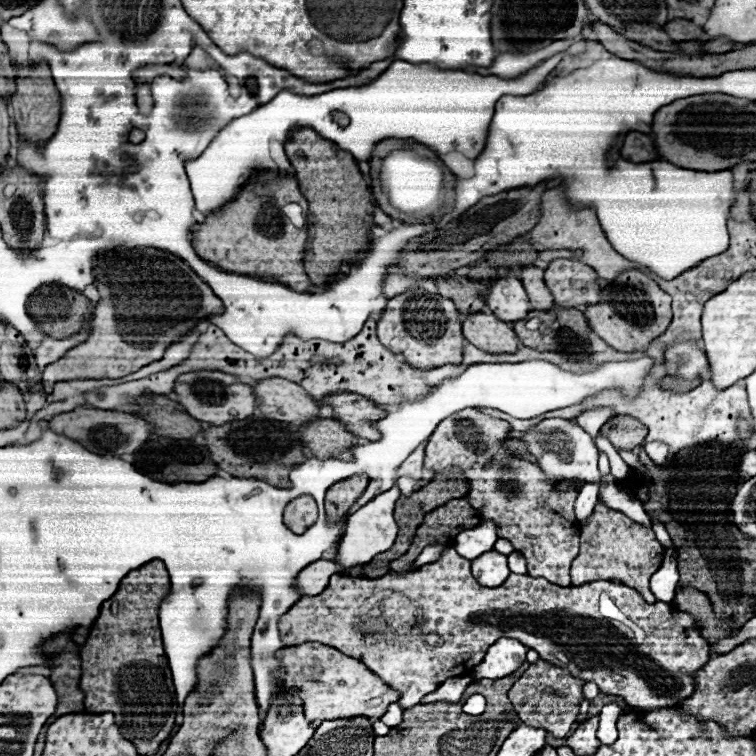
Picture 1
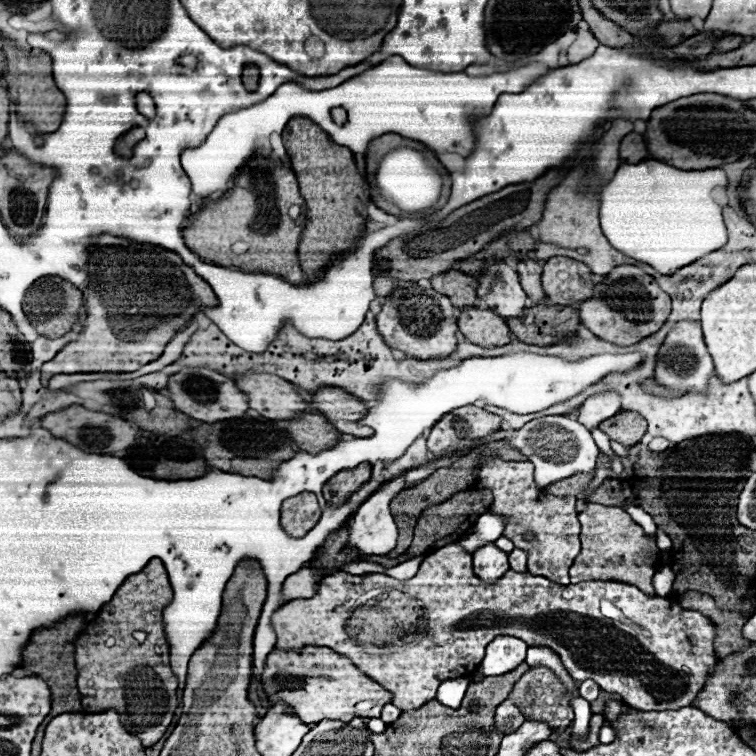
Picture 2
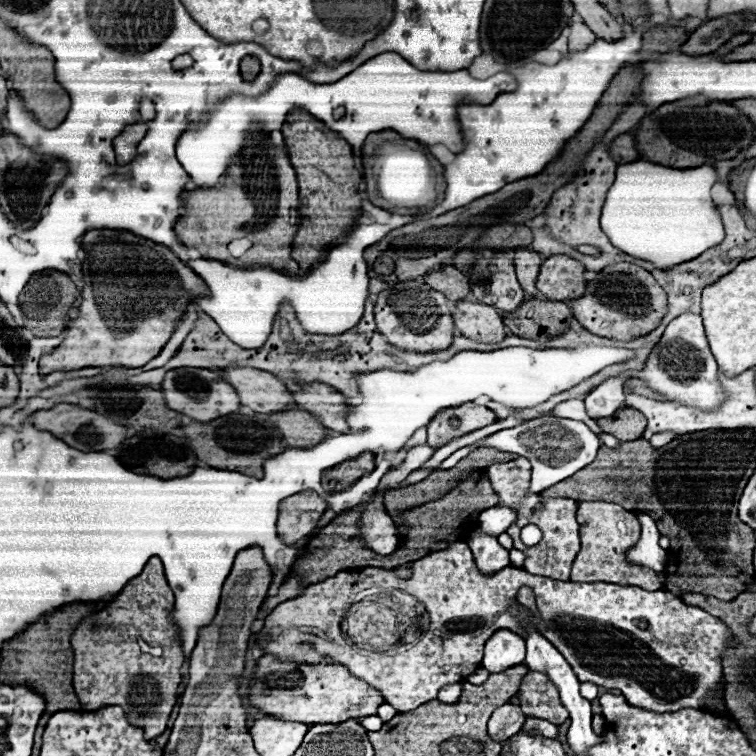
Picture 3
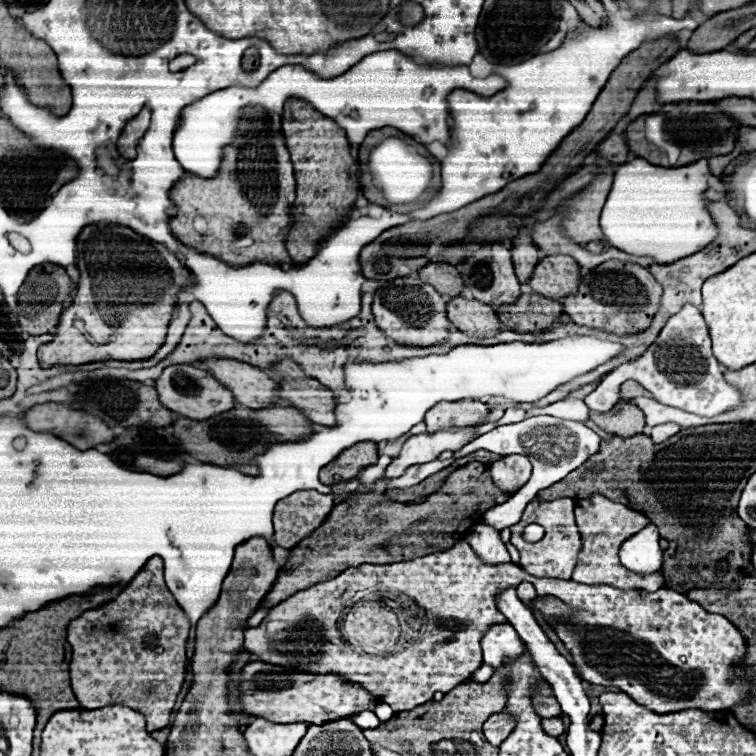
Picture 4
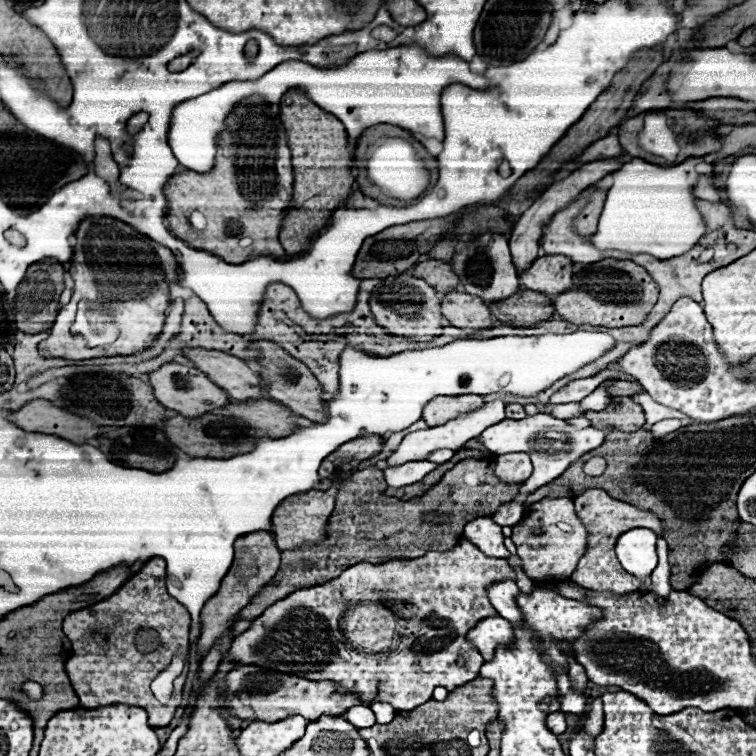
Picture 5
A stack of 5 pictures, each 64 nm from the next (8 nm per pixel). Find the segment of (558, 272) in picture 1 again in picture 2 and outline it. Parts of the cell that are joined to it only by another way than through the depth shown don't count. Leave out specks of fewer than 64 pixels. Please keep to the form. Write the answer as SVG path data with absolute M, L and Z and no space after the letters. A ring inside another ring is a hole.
M566 256L548 258L542 272L542 290L550 304L576 306L592 296L590 268Z

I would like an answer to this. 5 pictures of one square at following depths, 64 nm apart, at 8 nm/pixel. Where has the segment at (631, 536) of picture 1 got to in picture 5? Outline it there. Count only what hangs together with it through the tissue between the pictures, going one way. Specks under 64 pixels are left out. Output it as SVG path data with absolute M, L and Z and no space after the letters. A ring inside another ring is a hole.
M592 488L582 492L580 496L574 498L576 504L576 514L580 516L580 520L586 524L588 528L588 550L586 554L580 558L578 568L574 570L574 574L570 576L572 582L578 582L580 586L590 586L592 590L612 590L612 594L628 594L628 592L636 592L640 588L640 580L634 578L632 574L628 574L626 570L622 570L620 562L616 560L614 554L614 544L618 540L618 536L626 530L632 528L650 528L654 530L658 537L662 537L664 533L662 520L646 510L638 510L636 506L622 502L622 500L614 500L610 498L604 490L600 488Z

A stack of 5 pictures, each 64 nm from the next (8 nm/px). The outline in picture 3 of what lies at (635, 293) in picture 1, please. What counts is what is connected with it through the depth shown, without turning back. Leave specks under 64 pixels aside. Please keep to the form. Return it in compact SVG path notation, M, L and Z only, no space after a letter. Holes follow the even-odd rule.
M616 262L596 272L596 278L586 284L586 294L582 298L568 300L566 304L570 306L574 318L592 334L628 342L658 326L666 314L666 292L644 268Z

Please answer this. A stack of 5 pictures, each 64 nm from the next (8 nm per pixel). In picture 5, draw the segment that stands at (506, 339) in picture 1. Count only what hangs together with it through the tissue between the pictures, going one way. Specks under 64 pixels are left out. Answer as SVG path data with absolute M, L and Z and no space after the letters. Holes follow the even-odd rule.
M448 292L442 302L440 302L440 312L442 316L458 326L458 328L488 328L492 326L492 314L486 302L482 298L464 294L464 292Z

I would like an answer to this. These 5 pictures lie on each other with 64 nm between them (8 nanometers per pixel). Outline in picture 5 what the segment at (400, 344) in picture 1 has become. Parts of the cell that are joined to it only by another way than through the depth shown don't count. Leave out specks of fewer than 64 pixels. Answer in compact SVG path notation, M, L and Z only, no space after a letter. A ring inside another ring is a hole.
M408 274L382 278L370 294L370 308L376 316L376 322L384 328L390 328L392 334L410 334L408 338L412 340L432 340L436 334L442 334L440 296L420 278Z

